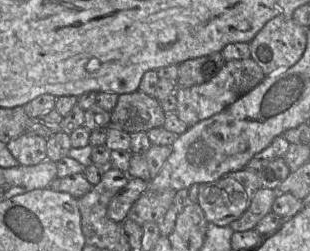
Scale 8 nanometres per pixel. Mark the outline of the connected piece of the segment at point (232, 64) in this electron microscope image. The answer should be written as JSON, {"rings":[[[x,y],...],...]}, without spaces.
{"rings":[[[251,57],[227,61],[220,72],[210,81],[189,88],[177,88],[175,113],[188,127],[193,127],[198,122],[223,111],[254,89],[265,77],[263,69]]]}

